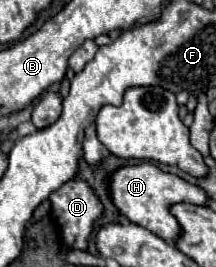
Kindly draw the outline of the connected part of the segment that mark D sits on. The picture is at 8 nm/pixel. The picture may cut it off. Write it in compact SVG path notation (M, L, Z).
M72 179L50 195L50 205L62 243L70 249L86 251L94 223L104 215L104 205L96 191L86 181Z

